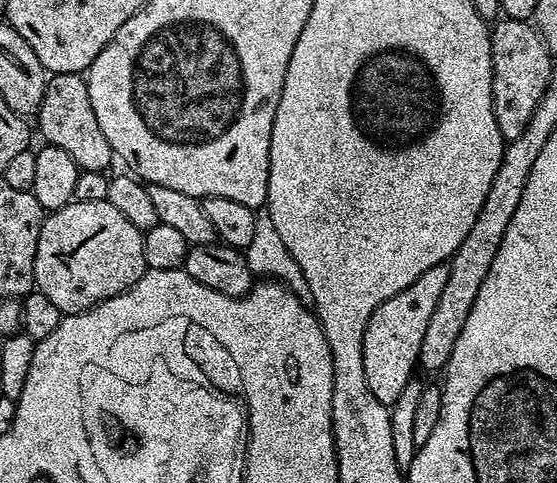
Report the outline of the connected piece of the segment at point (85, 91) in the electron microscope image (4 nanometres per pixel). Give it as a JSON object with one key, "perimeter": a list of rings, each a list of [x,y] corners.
{"perimeter":[[[55,74],[46,81],[45,95],[35,115],[37,126],[41,129],[44,141],[51,146],[63,148],[71,160],[75,160],[78,171],[108,171],[115,162],[111,144],[95,120],[95,108],[91,108],[91,92],[88,81],[81,74]]]}

